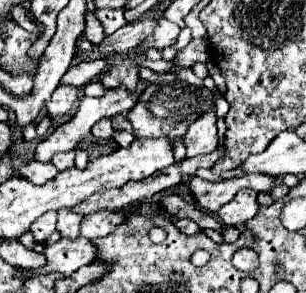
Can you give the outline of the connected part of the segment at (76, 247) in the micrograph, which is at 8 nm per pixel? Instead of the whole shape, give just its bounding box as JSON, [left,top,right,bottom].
[26,236,98,276]

